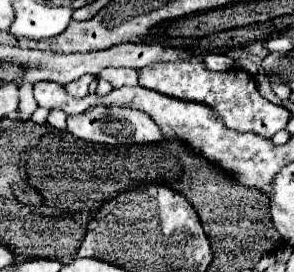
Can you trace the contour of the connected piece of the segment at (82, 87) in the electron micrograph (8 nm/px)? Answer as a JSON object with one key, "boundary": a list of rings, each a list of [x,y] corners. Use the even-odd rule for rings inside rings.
{"boundary":[[[84,75],[84,77],[68,83],[64,89],[66,89],[72,97],[86,97],[86,95],[88,95],[88,85],[90,85],[90,81],[94,81],[94,79],[96,79],[94,75]]]}

